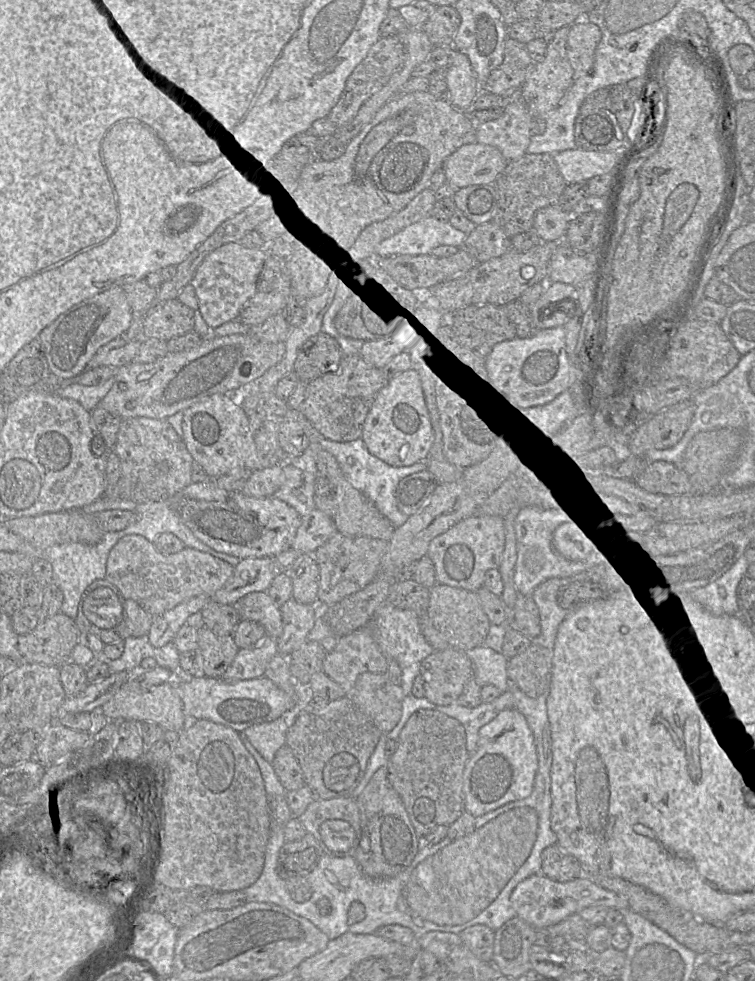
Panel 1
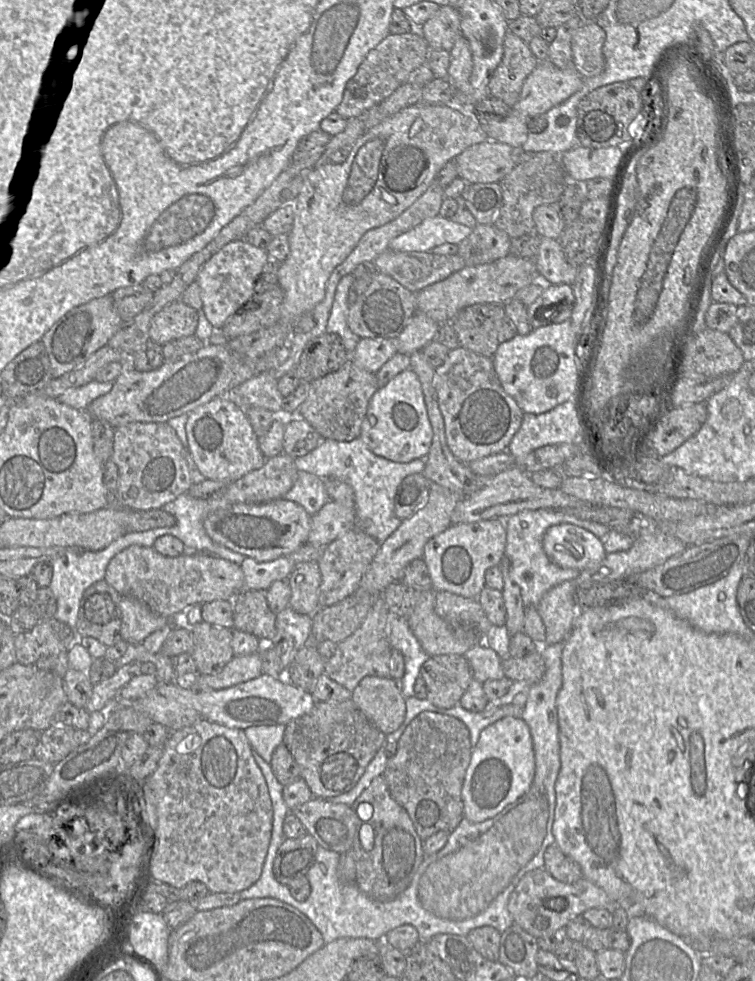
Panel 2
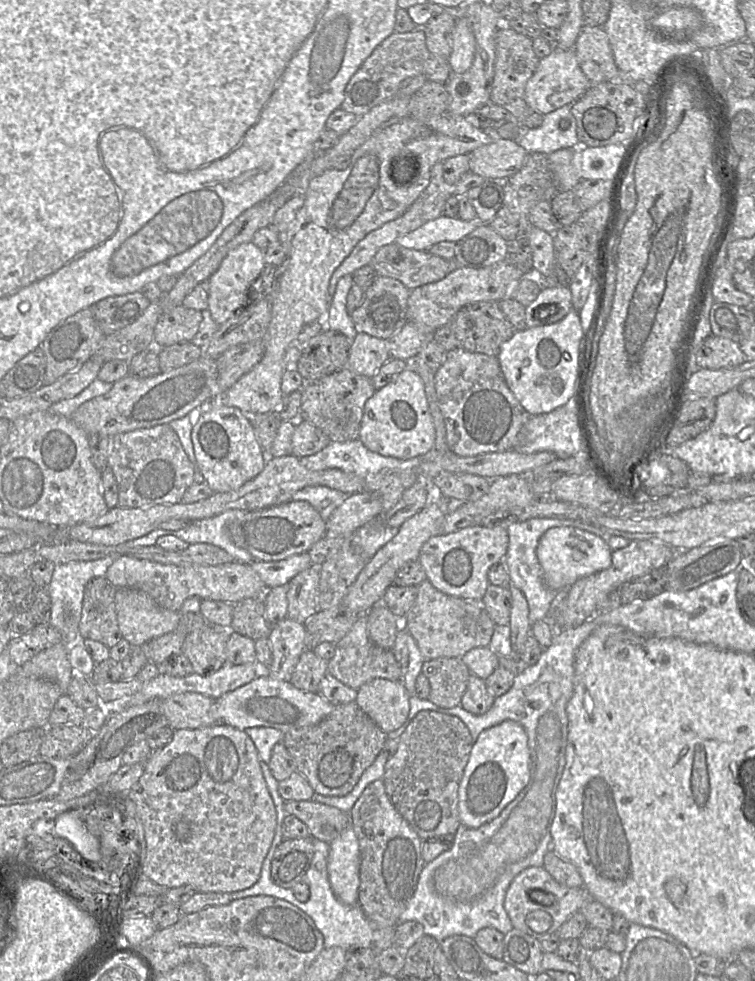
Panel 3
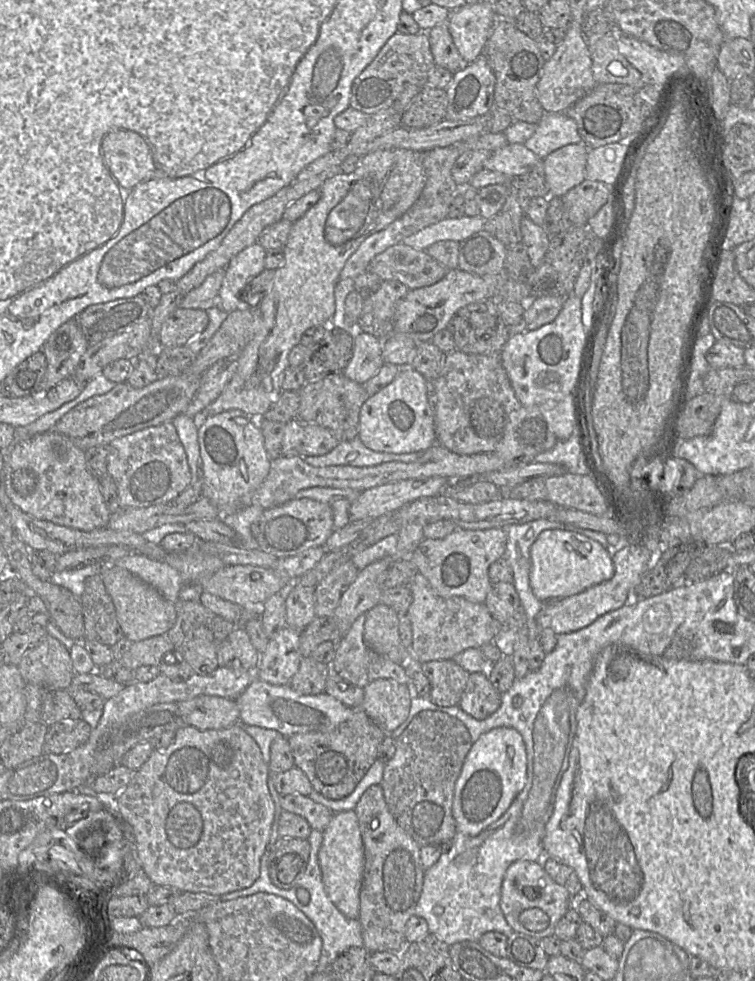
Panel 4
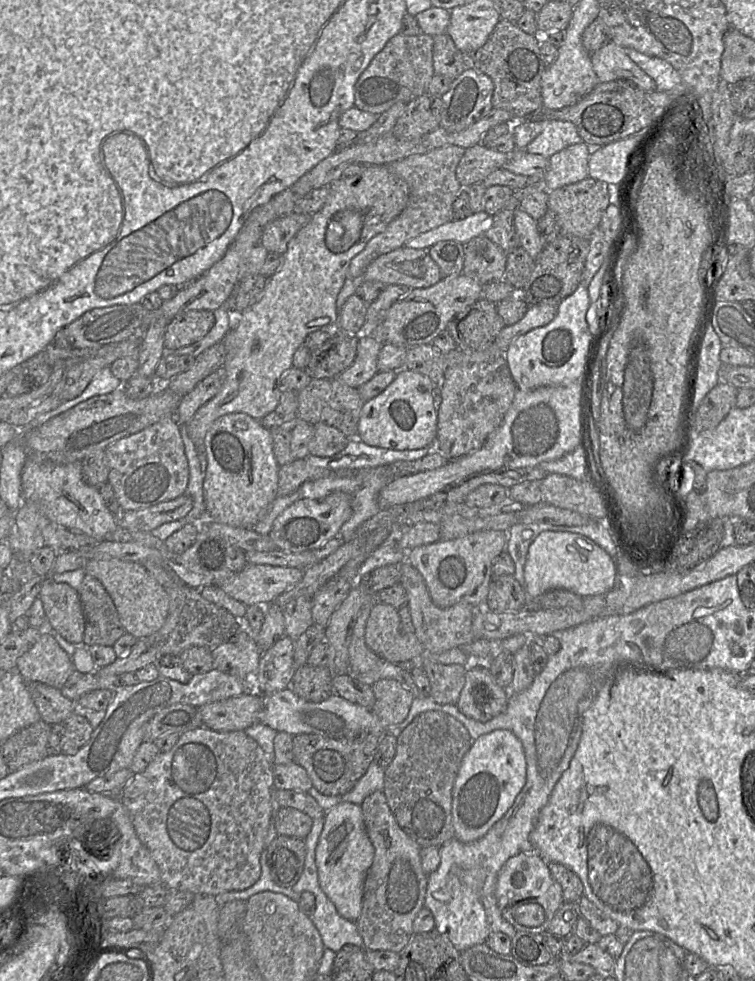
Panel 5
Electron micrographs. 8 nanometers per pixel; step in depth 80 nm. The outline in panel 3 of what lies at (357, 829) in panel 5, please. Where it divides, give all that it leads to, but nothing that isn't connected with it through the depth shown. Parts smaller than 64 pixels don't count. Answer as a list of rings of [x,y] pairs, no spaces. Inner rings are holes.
[[[346,827],[329,849],[327,872],[332,891],[343,904],[358,904],[360,850],[353,827]]]

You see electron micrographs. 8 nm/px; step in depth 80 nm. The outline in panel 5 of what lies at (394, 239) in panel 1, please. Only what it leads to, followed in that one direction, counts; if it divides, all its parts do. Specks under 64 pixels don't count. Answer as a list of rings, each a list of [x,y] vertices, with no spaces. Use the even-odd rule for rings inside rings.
[[[484,211],[473,213],[461,220],[451,220],[439,227],[424,232],[405,242],[407,248],[428,250],[441,241],[456,241],[461,244],[483,235],[493,224],[493,216]]]

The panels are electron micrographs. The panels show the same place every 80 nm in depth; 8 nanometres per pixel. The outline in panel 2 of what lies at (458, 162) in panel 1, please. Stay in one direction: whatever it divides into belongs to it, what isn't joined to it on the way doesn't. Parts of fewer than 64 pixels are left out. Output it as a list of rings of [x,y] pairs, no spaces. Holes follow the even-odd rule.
[[[493,140],[472,145],[454,159],[458,177],[471,184],[499,183],[512,171],[517,151]]]

